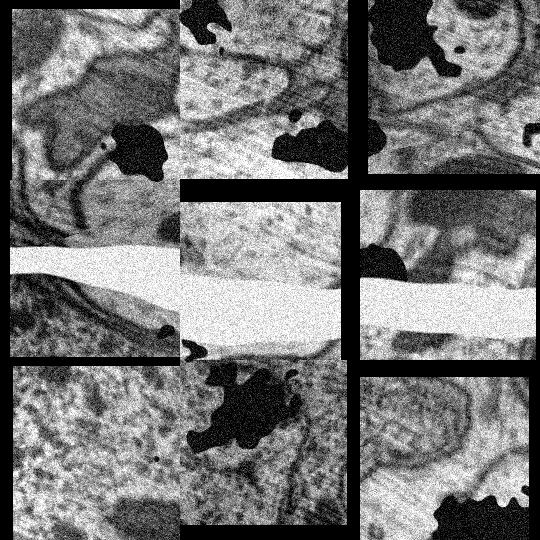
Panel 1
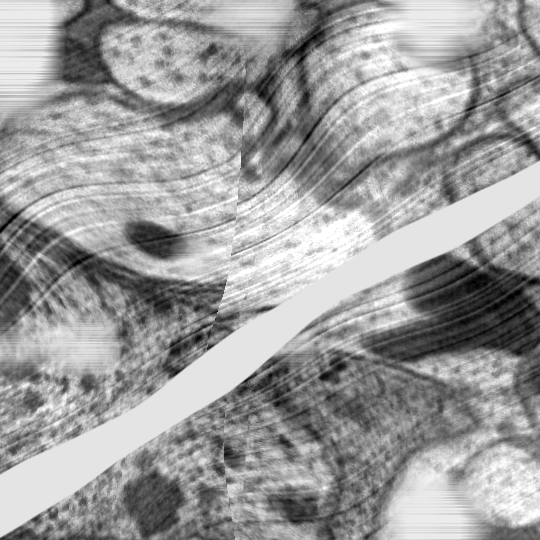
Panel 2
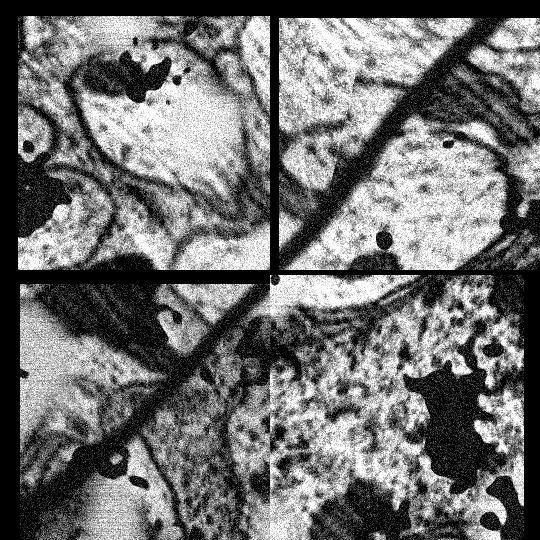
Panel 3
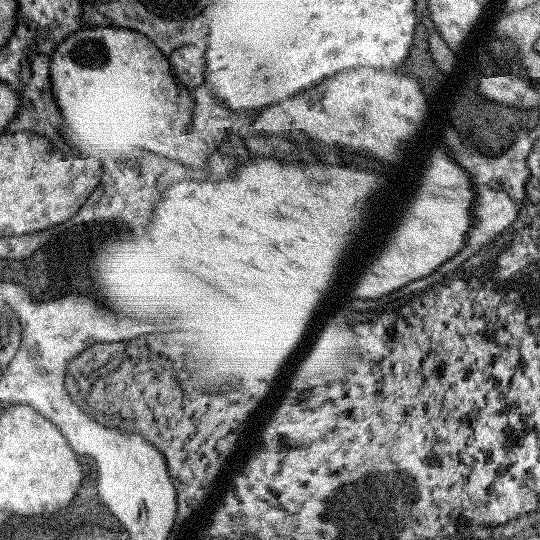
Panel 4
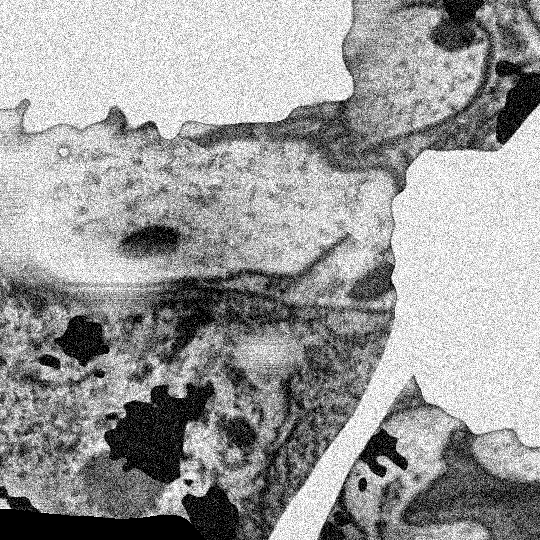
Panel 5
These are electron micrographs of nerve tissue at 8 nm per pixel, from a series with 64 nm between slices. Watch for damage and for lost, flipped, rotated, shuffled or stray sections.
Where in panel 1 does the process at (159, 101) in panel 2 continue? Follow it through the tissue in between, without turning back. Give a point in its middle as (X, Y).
(206, 89)

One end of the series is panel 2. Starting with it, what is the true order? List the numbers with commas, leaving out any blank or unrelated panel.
2, 3, 5, 4, 1

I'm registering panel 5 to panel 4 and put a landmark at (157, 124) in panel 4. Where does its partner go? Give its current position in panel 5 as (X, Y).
(385, 101)

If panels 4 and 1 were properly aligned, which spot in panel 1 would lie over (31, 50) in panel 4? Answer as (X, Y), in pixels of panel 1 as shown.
(537, 2)

